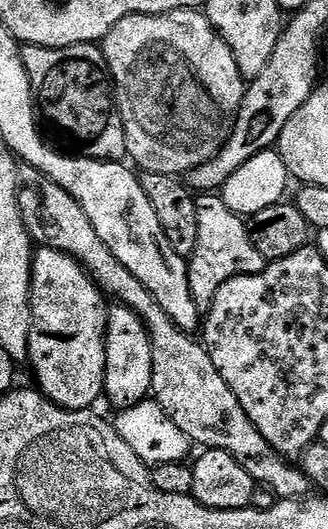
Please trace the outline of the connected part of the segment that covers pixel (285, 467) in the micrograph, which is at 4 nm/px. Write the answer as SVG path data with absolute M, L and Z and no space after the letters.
M22 166L17 204L23 225L34 244L72 255L110 300L130 307L141 318L151 341L152 398L157 400L167 417L179 425L181 432L194 444L202 443L202 448L225 451L235 457L235 461L251 473L254 484L261 486L262 483L278 500L306 498L311 491L308 477L294 464L292 467L289 464L292 462L280 455L261 436L259 429L255 429L251 417L247 417L243 405L239 405L239 397L231 393L227 381L223 381L219 369L215 369L215 361L211 361L208 351L198 340L197 343L193 340L190 332L181 331L175 321L163 313L159 301L143 289L139 277L134 277L124 265L119 265L119 257L103 245L99 233L95 233L95 225L91 225L79 201L75 201L67 189L59 189L55 181L43 177L43 173Z

